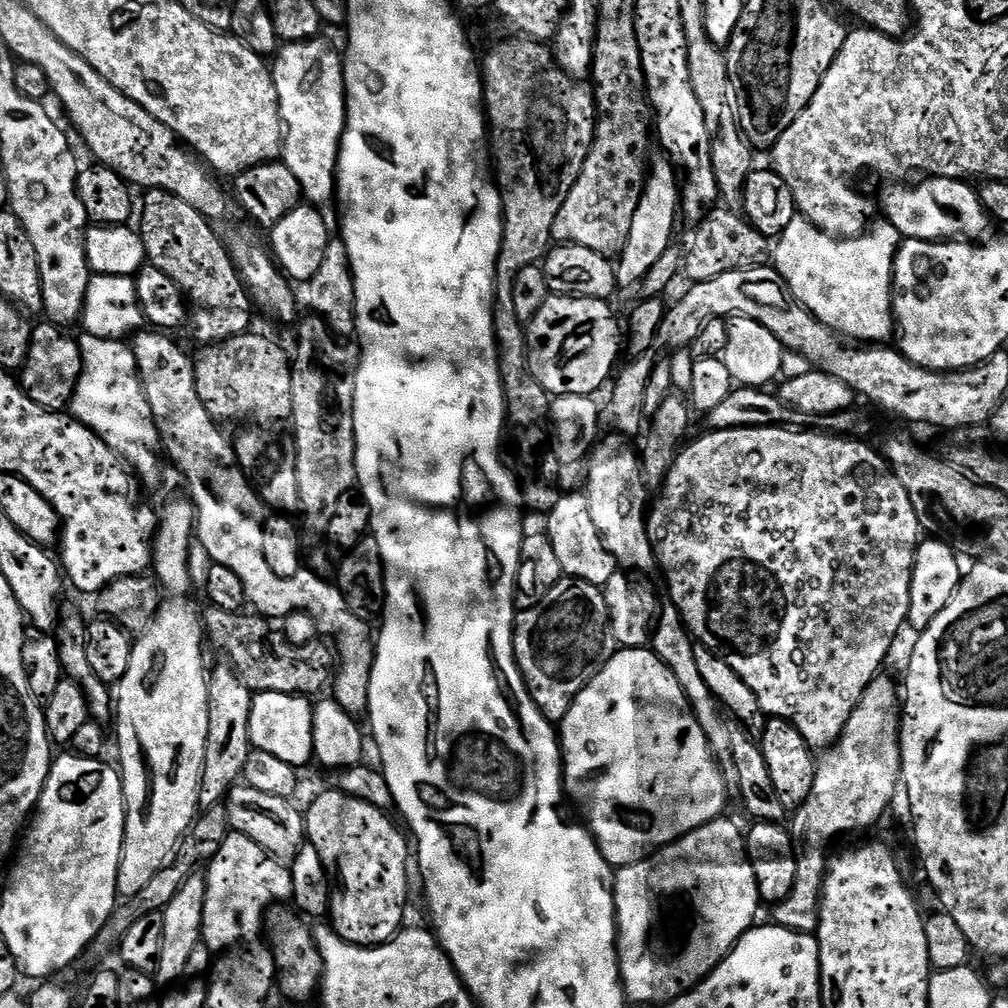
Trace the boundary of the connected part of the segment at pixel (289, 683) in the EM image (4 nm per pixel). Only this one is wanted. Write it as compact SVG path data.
M209 607L207 611L202 616L202 627L207 639L228 655L227 663L235 668L241 682L254 694L281 692L311 697L312 692L320 692L323 688L325 691L329 687L338 657L327 643L317 639L306 646L294 646L279 627L271 628L268 625L271 623L259 614L248 616L214 607Z

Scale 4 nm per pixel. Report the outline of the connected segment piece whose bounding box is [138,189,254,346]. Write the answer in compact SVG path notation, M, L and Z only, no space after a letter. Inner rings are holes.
M162 189L148 190L144 195L144 213L138 231L144 243L147 263L174 281L191 305L190 325L201 345L219 344L249 331L253 301L242 281L232 253L216 237L210 221L188 202Z

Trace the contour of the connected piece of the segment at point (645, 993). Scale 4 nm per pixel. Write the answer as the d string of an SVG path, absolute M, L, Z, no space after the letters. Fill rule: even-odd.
M729 818L711 820L703 824L698 830L680 837L673 844L652 853L646 860L639 860L630 866L619 869L615 873L612 894L616 897L616 926L618 929L618 955L620 957L620 979L624 985L625 997L633 1005L636 1004L664 1004L677 1000L679 996L695 988L701 980L712 973L723 960L728 957L728 952L738 943L749 928L757 923L756 911L762 908L762 901L758 894L758 882L754 878L752 864L748 861L746 836L734 821Z

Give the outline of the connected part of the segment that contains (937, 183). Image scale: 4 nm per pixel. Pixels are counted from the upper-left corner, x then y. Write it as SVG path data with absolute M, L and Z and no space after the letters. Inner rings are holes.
M928 176L927 178L921 180L924 181L922 181L917 188L911 188L910 185L904 184L908 182L888 182L888 185L886 185L885 188L880 192L880 204L882 207L884 207L885 214L888 215L885 216L887 223L893 224L893 226L898 229L901 237L903 237L904 240L938 240L941 242L956 242L961 240L964 242L976 242L985 235L983 232L987 230L988 224L990 225L990 217L987 210L984 208L984 203L980 200L979 191L977 191L975 187L972 189L970 186L971 183L962 180L951 180L945 176Z

